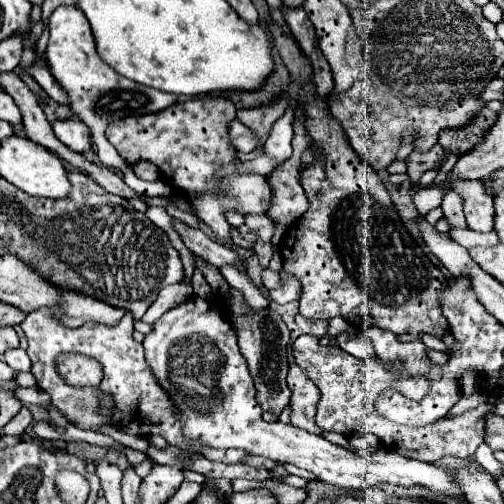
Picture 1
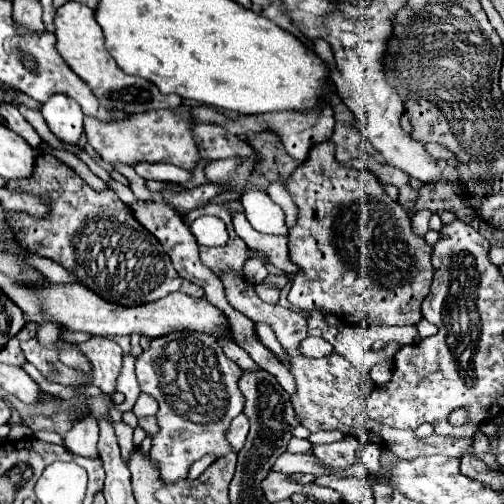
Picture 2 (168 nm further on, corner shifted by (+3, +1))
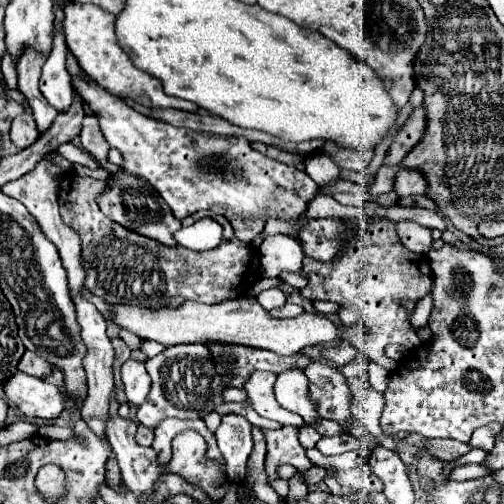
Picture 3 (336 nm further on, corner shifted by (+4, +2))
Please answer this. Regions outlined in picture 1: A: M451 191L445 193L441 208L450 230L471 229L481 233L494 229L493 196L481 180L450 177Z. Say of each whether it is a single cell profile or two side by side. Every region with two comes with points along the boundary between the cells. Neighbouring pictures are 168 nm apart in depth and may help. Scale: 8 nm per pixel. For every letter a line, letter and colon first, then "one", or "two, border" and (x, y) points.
A: two, border (451, 190), (455, 191), (462, 199), (462, 211), (469, 228)

